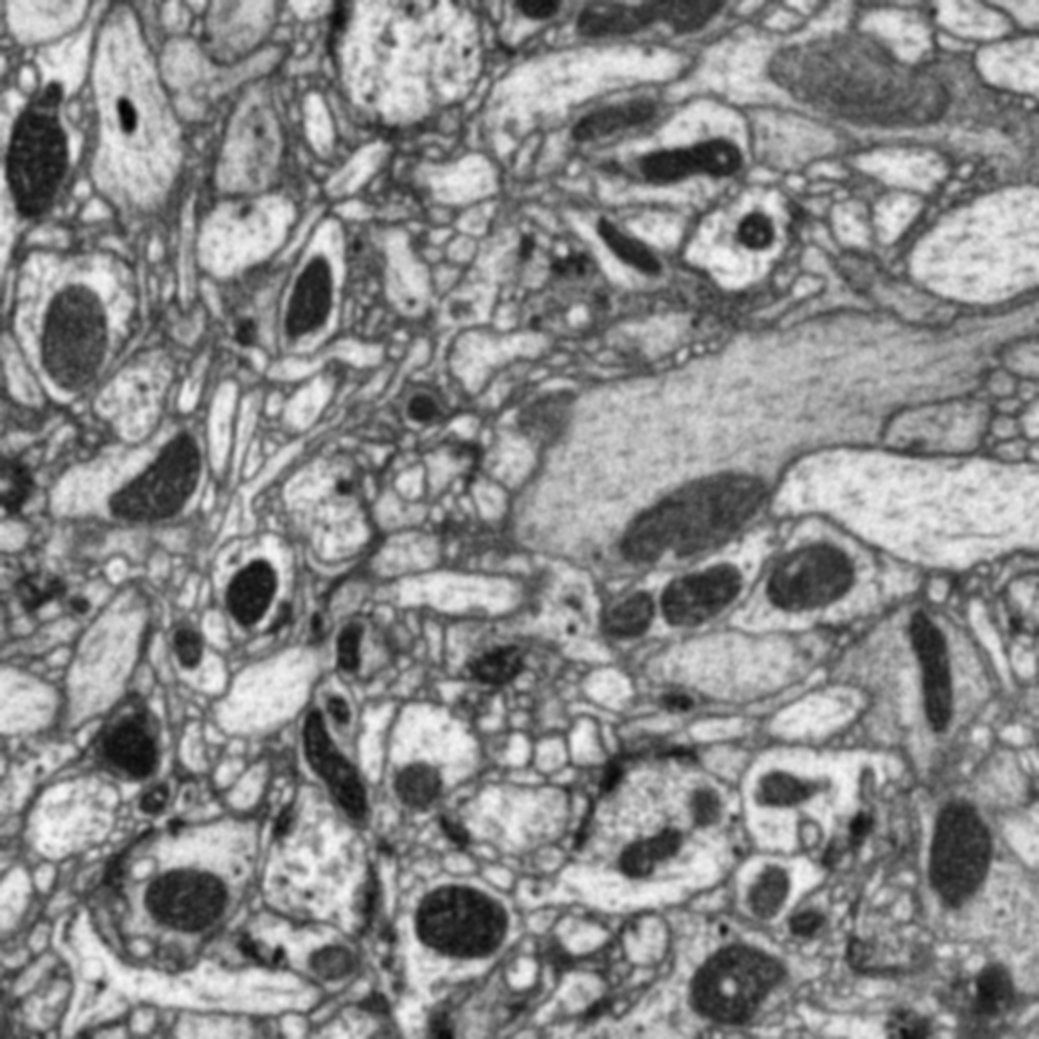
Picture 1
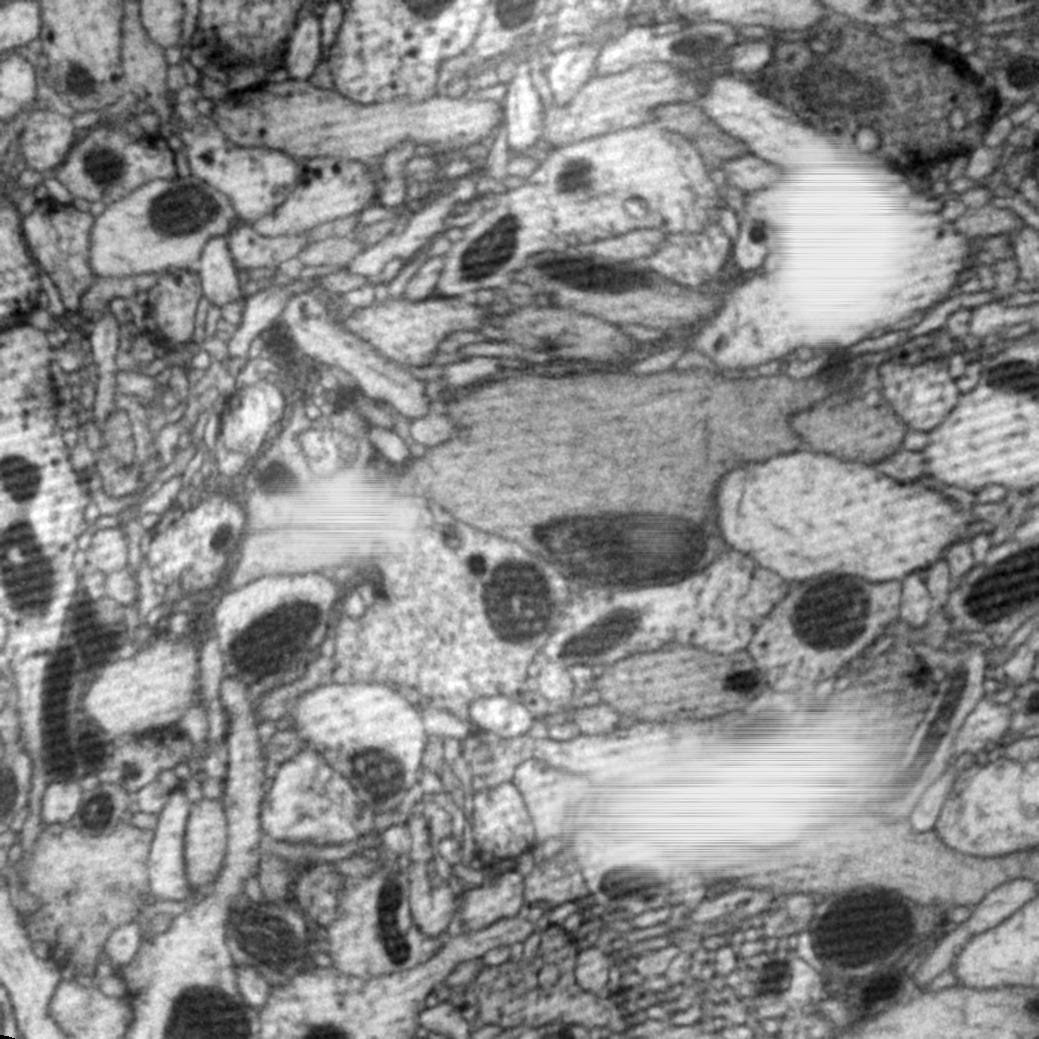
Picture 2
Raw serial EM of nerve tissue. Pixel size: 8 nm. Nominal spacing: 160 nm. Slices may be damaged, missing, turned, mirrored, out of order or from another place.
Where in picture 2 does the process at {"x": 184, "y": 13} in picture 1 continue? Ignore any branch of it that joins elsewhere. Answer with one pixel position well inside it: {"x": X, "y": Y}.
{"x": 161, "y": 10}

